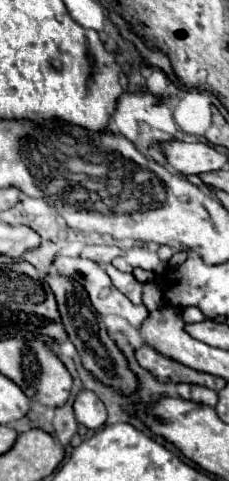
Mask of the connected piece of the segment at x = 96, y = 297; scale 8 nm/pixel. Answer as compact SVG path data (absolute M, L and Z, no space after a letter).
M57 257L53 261L57 275L63 275L71 281L77 281L89 293L93 307L101 315L119 315L127 319L133 327L141 327L149 315L145 305L133 305L109 279L109 275L89 259L81 257Z

